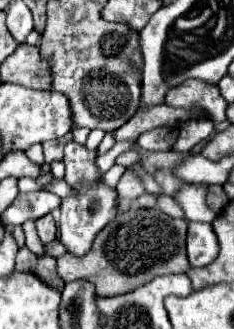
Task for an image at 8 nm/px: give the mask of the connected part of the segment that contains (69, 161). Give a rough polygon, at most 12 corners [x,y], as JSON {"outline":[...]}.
{"outline":[[65,146],[59,240],[85,256],[115,216],[115,190],[97,184],[97,152]]}

